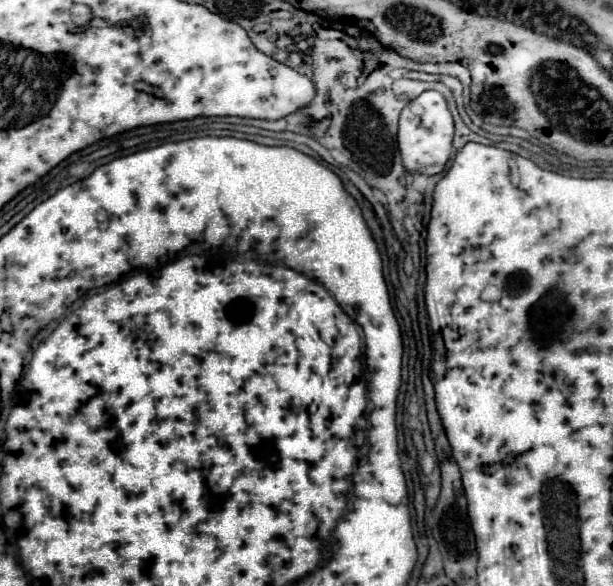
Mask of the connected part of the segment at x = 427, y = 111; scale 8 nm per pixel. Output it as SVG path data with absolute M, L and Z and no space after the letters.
M423 92L413 102L409 102L399 118L399 132L397 142L403 158L403 166L407 172L419 172L419 174L439 174L443 172L449 154L451 154L451 142L453 142L453 118L447 108L445 98L435 92Z

